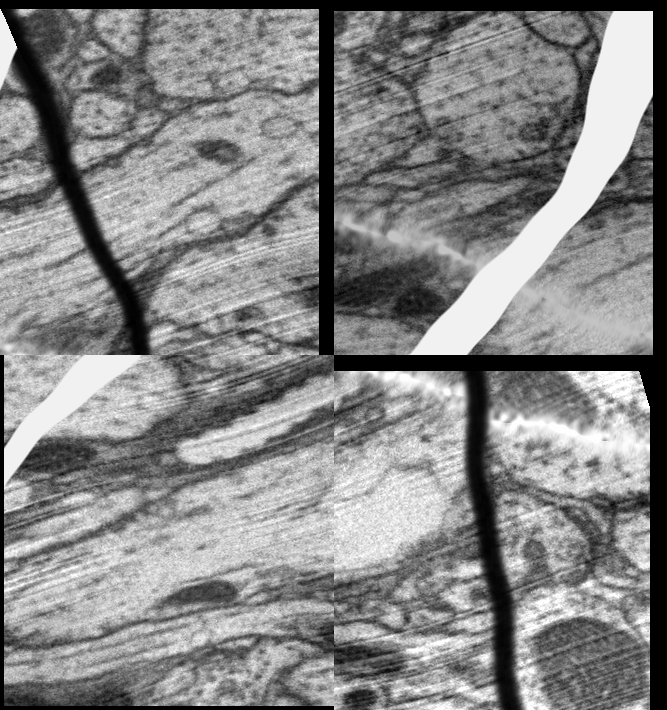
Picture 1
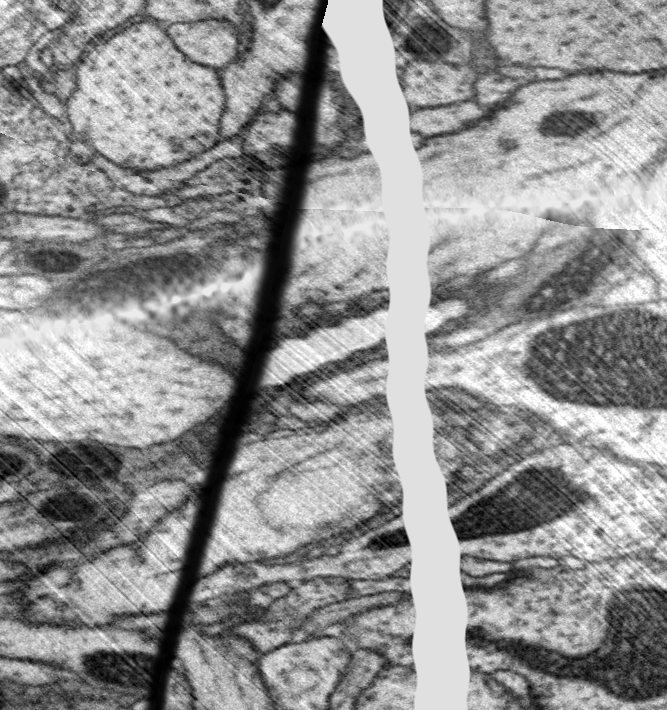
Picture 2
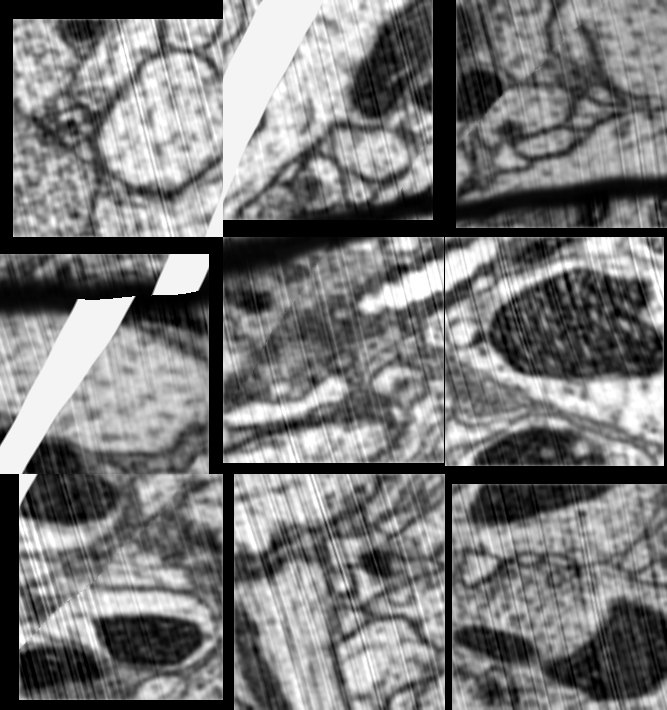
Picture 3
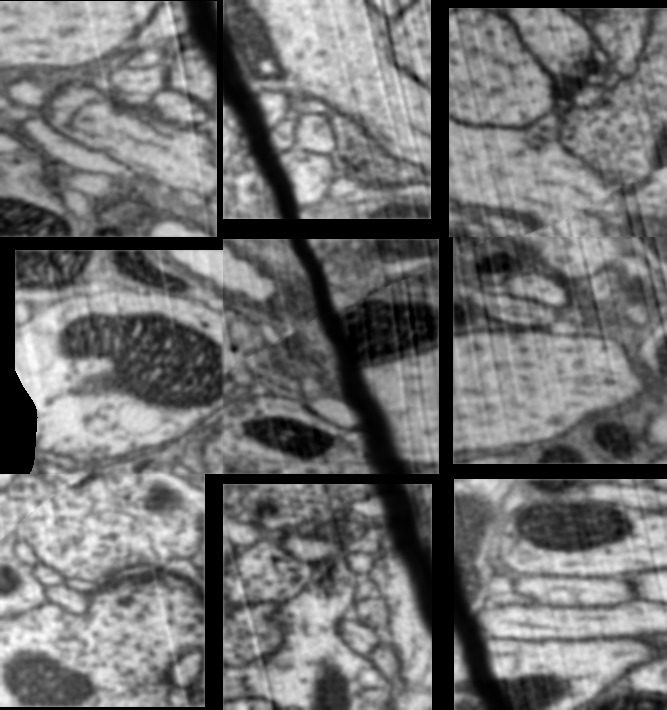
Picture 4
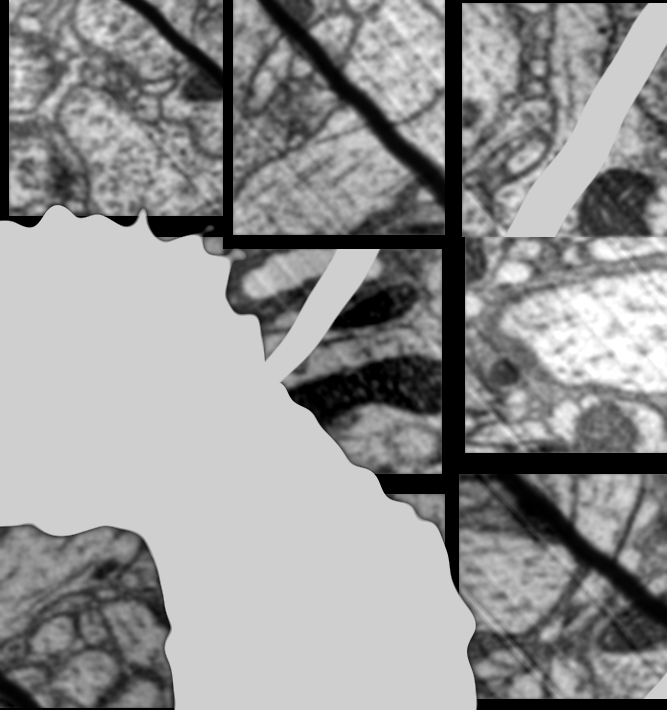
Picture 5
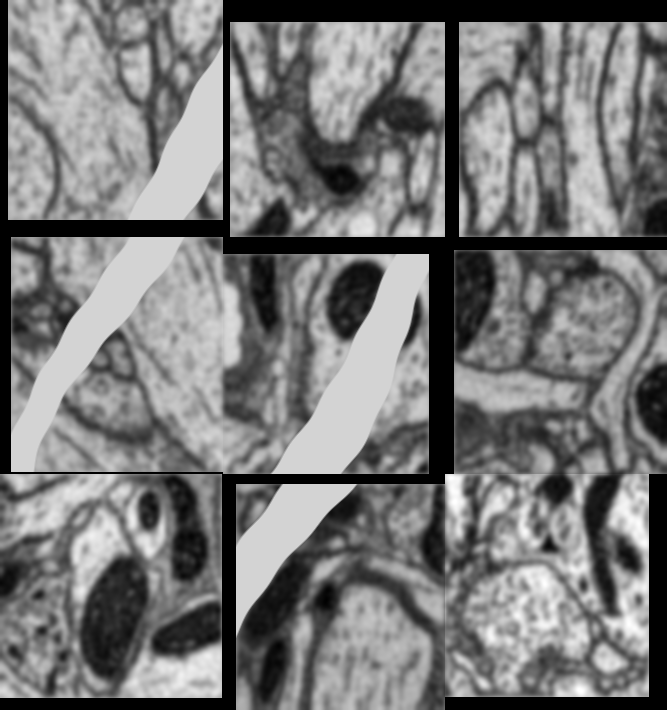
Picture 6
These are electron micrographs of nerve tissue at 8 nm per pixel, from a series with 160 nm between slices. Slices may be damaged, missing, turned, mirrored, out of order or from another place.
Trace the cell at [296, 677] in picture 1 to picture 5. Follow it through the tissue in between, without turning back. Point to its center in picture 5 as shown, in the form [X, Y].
[640, 183]

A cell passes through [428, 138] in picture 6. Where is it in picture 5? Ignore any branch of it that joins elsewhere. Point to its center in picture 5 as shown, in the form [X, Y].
[500, 433]

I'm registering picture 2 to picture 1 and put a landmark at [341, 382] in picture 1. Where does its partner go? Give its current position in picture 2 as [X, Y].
[287, 352]

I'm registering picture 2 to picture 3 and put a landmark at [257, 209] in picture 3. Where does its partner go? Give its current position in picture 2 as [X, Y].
[226, 169]

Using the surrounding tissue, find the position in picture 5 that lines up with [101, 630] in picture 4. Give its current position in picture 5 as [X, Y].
[131, 131]

